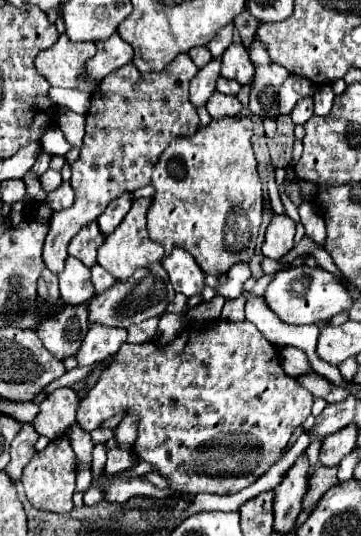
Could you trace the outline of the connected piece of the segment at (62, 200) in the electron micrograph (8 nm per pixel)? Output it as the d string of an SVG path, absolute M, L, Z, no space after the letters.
M62 183L56 191L48 193L46 201L48 201L48 205L50 205L52 209L64 209L64 207L70 207L70 205L72 205L72 201L74 201L72 187L70 187L68 183Z

